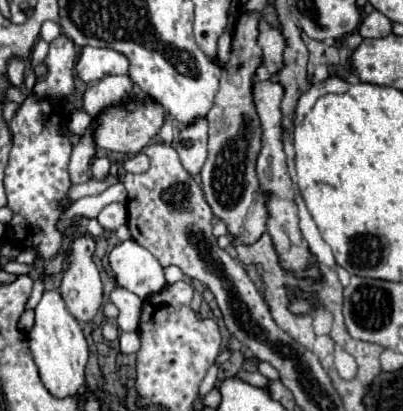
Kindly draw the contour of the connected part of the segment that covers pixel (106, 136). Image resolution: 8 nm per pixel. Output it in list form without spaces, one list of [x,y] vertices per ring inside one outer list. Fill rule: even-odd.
[[[127,102],[123,106],[111,106],[107,108],[101,116],[97,116],[97,128],[95,128],[95,144],[103,150],[113,150],[113,152],[121,152],[125,156],[133,156],[137,152],[141,152],[159,132],[163,118],[165,118],[167,110],[157,104],[143,104],[143,102]]]

